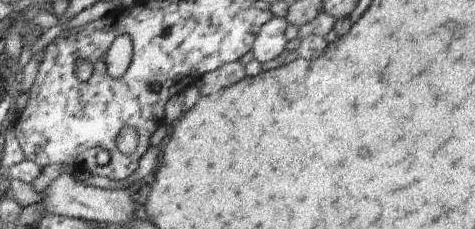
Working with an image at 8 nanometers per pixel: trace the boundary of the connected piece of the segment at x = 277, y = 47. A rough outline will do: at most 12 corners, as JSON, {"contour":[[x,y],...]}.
{"contour":[[273,16],[257,32],[251,53],[259,63],[285,50],[285,18]]}

